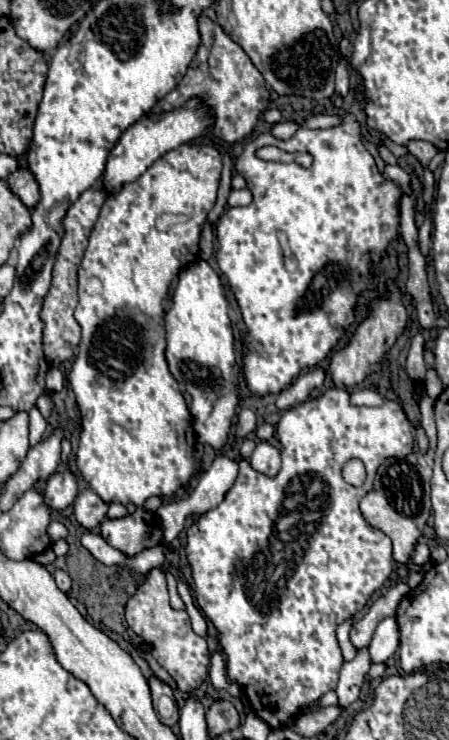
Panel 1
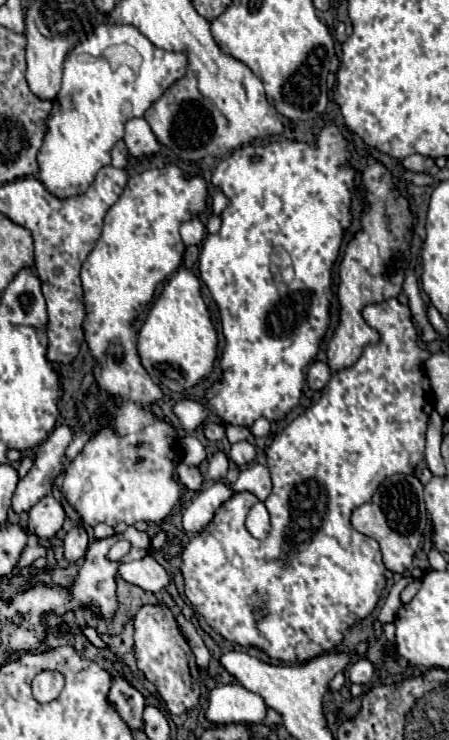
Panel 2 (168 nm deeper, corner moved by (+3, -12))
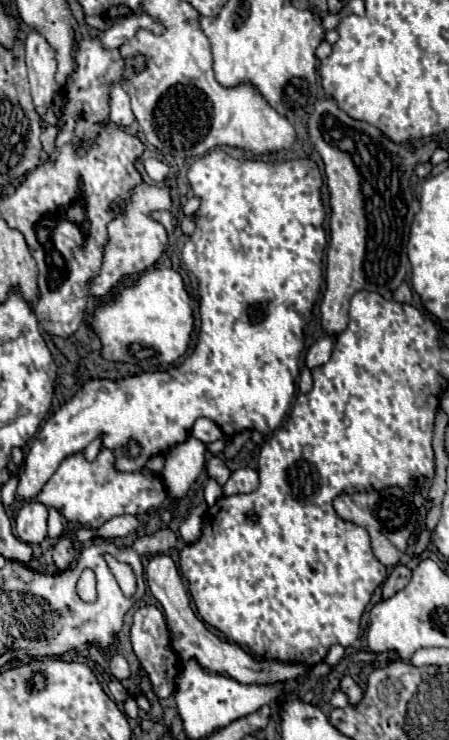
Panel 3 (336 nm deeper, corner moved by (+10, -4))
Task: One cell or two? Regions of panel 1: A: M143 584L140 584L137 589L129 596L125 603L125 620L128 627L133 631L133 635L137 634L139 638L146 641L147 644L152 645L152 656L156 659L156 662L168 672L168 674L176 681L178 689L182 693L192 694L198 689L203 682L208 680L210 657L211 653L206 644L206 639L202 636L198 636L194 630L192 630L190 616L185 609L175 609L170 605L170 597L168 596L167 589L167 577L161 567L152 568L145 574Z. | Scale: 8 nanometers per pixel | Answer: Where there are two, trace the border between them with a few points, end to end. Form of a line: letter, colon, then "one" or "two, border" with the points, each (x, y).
A: one

